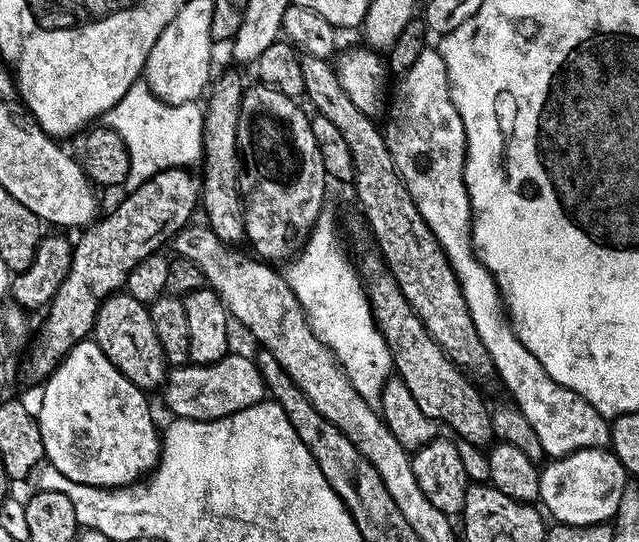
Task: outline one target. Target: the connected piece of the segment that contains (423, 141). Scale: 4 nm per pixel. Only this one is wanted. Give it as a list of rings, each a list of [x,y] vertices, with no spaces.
[[[427,46],[419,54],[419,60],[408,72],[402,75],[402,80],[391,96],[391,103],[387,108],[389,121],[383,124],[385,141],[391,150],[391,158],[427,226],[433,231],[437,245],[445,251],[445,257],[453,267],[459,286],[463,290],[463,298],[467,302],[467,310],[471,314],[471,322],[475,322],[475,330],[479,330],[479,338],[483,346],[487,346],[487,354],[491,354],[491,362],[495,369],[496,379],[505,383],[509,391],[508,399],[517,405],[517,408],[531,422],[535,435],[539,438],[539,446],[543,446],[545,456],[556,458],[578,452],[584,448],[605,448],[609,444],[610,421],[600,416],[575,390],[567,390],[567,386],[559,386],[547,370],[543,370],[543,362],[519,342],[513,332],[512,323],[507,319],[507,309],[503,303],[501,292],[497,283],[493,281],[491,273],[481,265],[481,259],[473,247],[473,208],[469,205],[469,195],[465,185],[465,131],[463,118],[459,118],[459,110],[455,110],[453,99],[450,96],[450,84],[447,78],[446,63],[441,53],[434,47]]]

